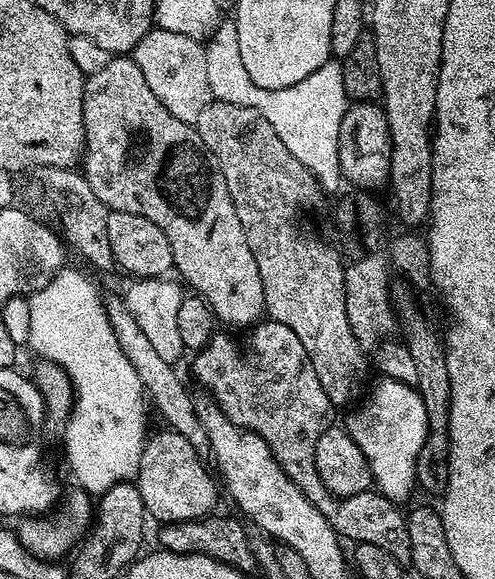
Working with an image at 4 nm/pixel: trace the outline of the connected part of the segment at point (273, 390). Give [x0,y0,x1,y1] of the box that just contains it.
[194,320,416,560]

